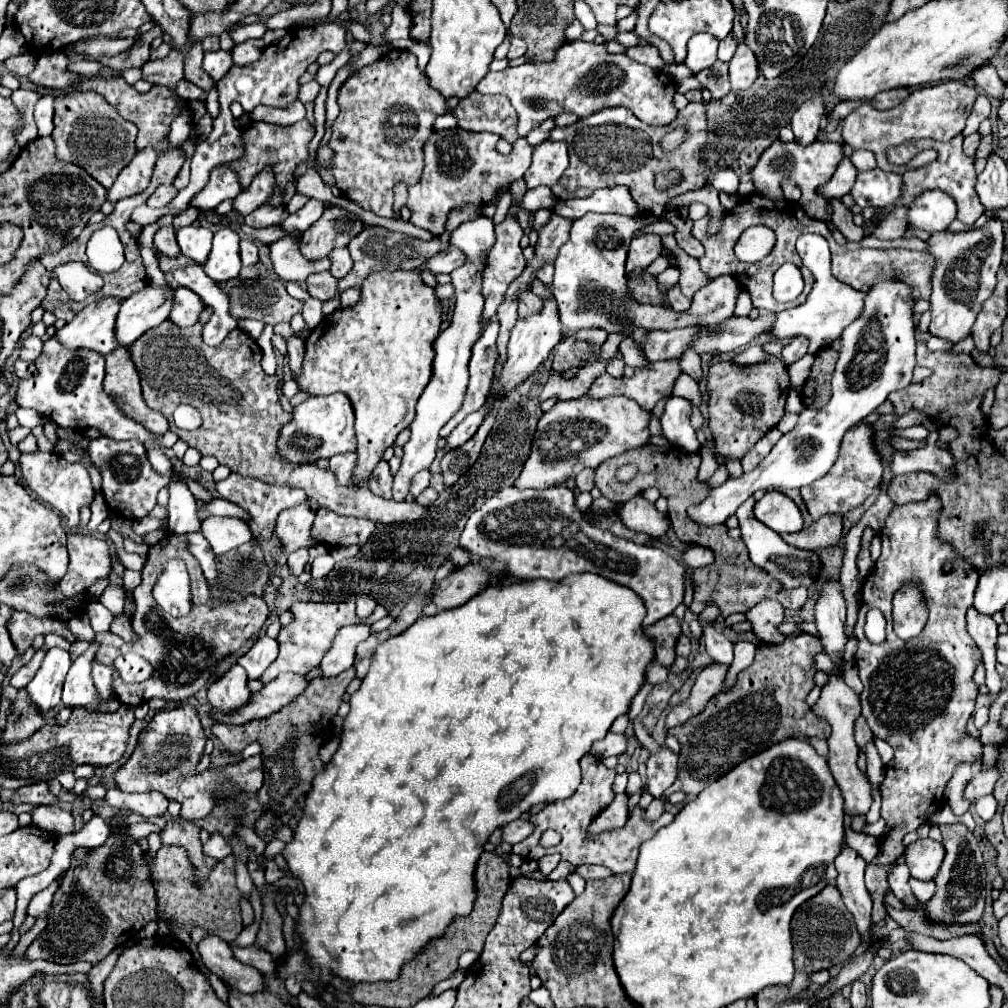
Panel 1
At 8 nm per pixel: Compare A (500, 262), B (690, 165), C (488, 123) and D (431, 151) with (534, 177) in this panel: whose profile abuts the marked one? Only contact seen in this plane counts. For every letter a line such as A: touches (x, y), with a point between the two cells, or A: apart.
A: touches (525, 182)
B: touches (567, 154)
C: apart
D: touches (531, 161)

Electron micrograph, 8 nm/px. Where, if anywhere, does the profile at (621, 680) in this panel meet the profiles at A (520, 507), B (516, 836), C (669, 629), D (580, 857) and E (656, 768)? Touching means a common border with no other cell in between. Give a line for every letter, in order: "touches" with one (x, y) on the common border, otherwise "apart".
A: touches (600, 575)
B: touches (510, 821)
C: touches (654, 643)
D: touches (580, 780)
E: apart

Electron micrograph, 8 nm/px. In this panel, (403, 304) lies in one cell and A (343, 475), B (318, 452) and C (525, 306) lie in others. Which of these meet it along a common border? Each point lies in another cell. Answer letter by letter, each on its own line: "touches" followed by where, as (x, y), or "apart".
A: touches (353, 467)
B: touches (353, 410)
C: apart

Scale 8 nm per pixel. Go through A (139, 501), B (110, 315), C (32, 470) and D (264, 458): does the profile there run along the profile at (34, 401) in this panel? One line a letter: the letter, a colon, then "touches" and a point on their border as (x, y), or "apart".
A: touches (109, 437)
B: touches (79, 347)
C: apart
D: touches (175, 433)

